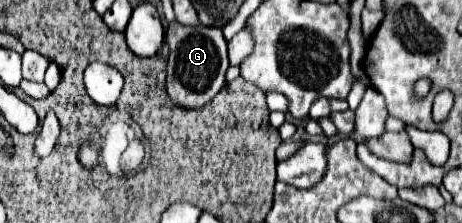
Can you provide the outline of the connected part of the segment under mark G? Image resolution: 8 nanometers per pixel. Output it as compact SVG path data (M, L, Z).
M171 22L165 40L169 44L167 92L171 100L183 108L205 106L225 86L225 72L229 68L229 58L223 32L219 28L183 26L179 22Z

